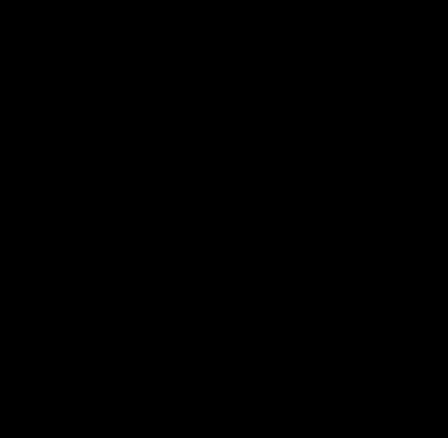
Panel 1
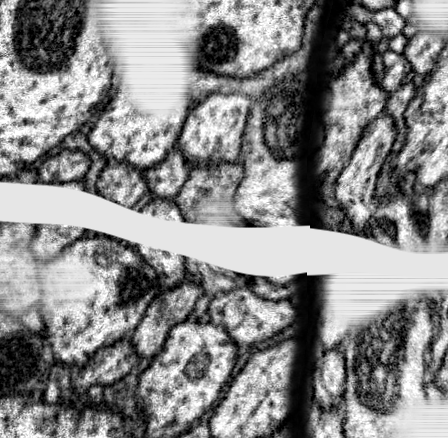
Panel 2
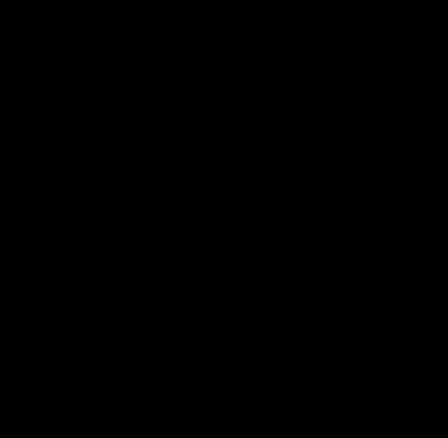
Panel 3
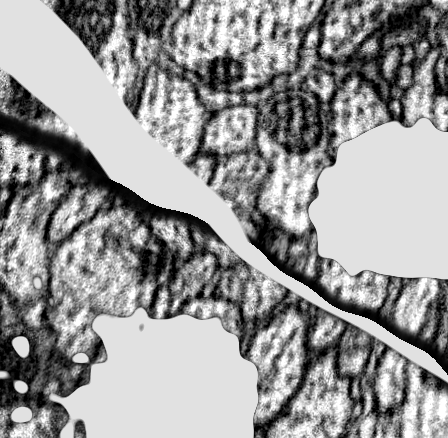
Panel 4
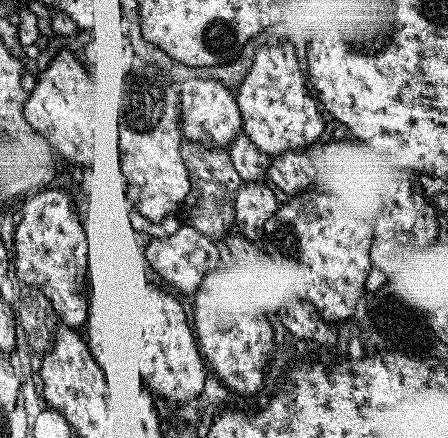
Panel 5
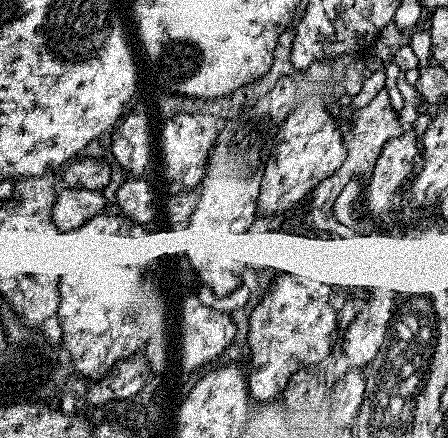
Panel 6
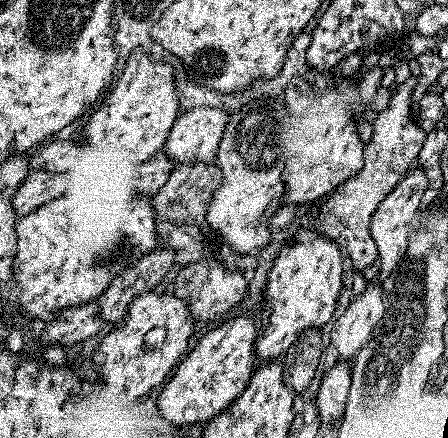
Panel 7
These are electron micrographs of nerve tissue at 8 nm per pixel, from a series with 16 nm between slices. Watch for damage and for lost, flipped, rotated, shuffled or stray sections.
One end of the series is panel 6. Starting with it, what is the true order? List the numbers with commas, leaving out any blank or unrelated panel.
6, 5, 2, 7, 4

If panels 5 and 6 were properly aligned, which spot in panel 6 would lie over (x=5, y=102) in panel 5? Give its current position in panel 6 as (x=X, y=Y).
(x=367, y=145)

